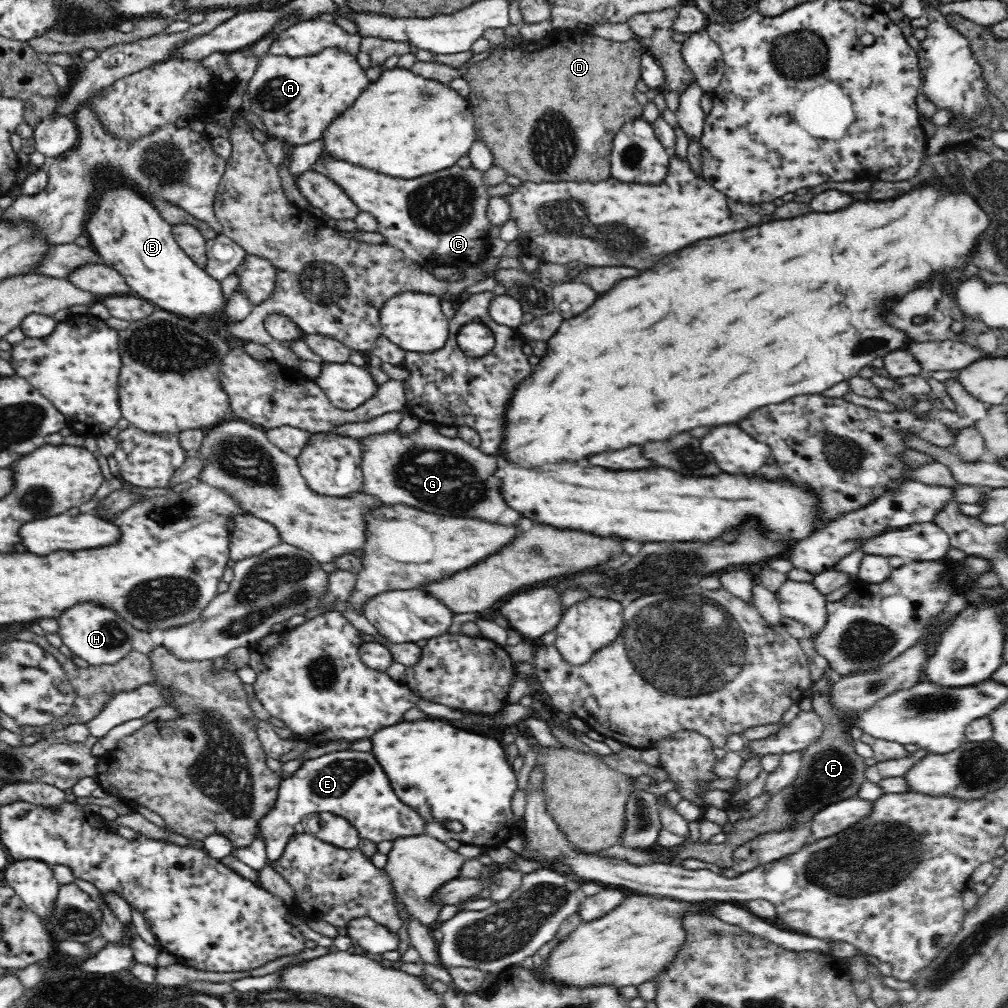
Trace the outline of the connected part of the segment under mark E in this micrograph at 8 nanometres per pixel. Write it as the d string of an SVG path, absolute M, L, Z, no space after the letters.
M348 748L308 759L293 775L281 781L276 803L258 822L256 838L263 840L267 858L280 858L293 834L294 825L306 815L317 812L345 818L356 828L360 838L367 838L375 844L382 840L393 841L408 835L424 834L424 819L396 798L386 773L372 752L356 752Z

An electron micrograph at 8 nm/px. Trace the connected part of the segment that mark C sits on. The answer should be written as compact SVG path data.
M323 153L312 167L314 172L340 185L358 210L374 216L384 242L399 248L410 260L418 263L438 260L443 266L454 265L460 270L484 260L490 221L486 216L488 186L483 182L482 172L472 167L462 170L451 166L434 174L396 179Z

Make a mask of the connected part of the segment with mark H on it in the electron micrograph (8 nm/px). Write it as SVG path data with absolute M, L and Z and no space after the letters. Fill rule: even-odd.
M80 602L60 614L57 621L57 633L61 636L64 646L68 646L72 655L86 660L90 665L115 664L133 651L132 637L136 628L109 606Z

